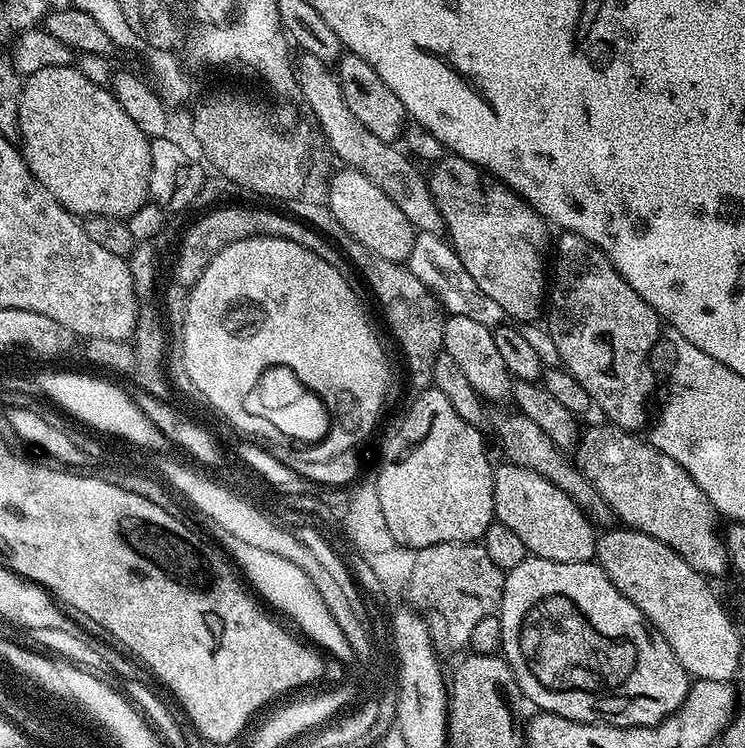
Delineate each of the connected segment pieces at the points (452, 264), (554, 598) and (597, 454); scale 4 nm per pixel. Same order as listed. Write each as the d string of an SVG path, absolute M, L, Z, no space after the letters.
M417 232L414 242L410 246L406 266L410 270L410 274L414 274L414 278L418 278L418 282L422 282L422 286L426 286L432 291L432 295L440 301L441 309L448 316L470 318L474 322L482 322L482 326L490 329L505 323L506 317L502 306L498 306L498 302L494 302L494 298L482 294L482 290L478 290L474 278L470 278L470 274L466 274L451 243L443 235Z
M529 555L527 560L518 562L518 566L511 568L505 575L498 615L502 626L500 652L514 674L519 695L521 697L524 695L533 704L533 709L558 714L562 718L583 724L609 724L619 728L649 728L655 724L661 724L666 717L674 714L684 705L684 699L688 696L690 687L688 671L678 662L674 650L670 650L668 643L648 623L642 610L638 610L638 606L634 606L634 602L630 602L630 598L626 598L626 594L622 594L610 582L608 576L595 562L567 564L566 562L550 562L546 558Z
M599 422L593 428L584 428L580 433L578 443L575 445L574 464L580 472L594 486L594 490L608 503L609 513L616 516L621 525L638 530L642 534L650 534L650 538L658 538L670 550L677 552L694 570L698 570L706 578L720 576L724 571L729 571L728 551L724 549L724 538L721 529L716 529L718 513L712 503L706 498L706 494L674 462L674 458L666 458L658 449L653 448L647 439L639 440L639 435L625 432L617 424Z

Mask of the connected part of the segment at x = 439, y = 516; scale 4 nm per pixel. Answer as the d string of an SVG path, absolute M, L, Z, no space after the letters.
M431 386L415 393L416 401L400 420L396 433L384 444L384 461L380 473L374 477L382 518L390 526L390 534L397 545L405 544L408 550L435 544L466 544L476 542L494 523L494 471L493 461L488 461L488 448L484 445L484 432L466 422L454 411L454 406Z

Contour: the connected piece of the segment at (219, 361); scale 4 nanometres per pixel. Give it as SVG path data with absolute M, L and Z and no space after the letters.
M255 236L254 238L246 238L242 242L230 242L230 246L218 250L218 254L214 254L214 258L210 258L204 273L186 292L188 301L184 304L184 325L180 328L178 356L187 359L188 372L192 375L188 384L192 388L197 385L203 388L204 392L208 393L208 396L215 401L214 405L210 407L211 411L216 414L228 412L228 416L232 416L232 420L236 420L236 424L240 424L236 430L238 432L241 428L248 428L249 415L245 415L245 407L241 407L240 403L244 394L248 392L248 388L251 388L252 384L255 383L256 372L264 372L272 367L285 367L286 370L290 370L297 376L298 382L304 384L322 402L329 428L327 437L320 441L324 448L316 444L320 452L338 454L348 449L355 449L356 443L366 439L376 428L376 419L380 416L380 407L383 406L384 395L388 392L388 368L384 365L384 352L380 349L380 344L376 341L376 336L372 333L372 328L368 325L368 320L364 317L364 312L360 309L360 304L356 301L351 286L348 285L348 278L345 273L340 272L334 266L322 262L322 258L318 258L318 254L310 254L310 250L298 246L298 242L286 242L286 238Z

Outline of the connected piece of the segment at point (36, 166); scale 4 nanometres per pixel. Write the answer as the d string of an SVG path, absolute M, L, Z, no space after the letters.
M50 66L23 81L17 112L18 144L34 178L61 206L77 218L113 216L127 218L149 203L149 137L134 126L116 97L103 84L90 82L76 66Z

